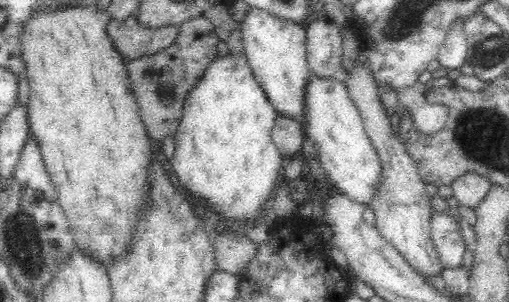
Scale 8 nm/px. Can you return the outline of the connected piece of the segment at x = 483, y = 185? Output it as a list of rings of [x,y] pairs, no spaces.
[[[469,172],[467,175],[459,176],[451,184],[452,203],[474,209],[487,196],[491,186],[492,183],[486,176],[477,173]]]

